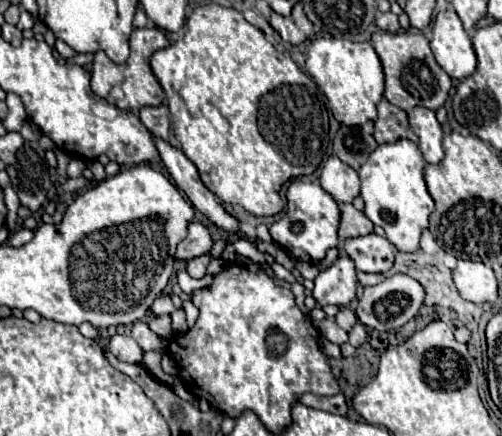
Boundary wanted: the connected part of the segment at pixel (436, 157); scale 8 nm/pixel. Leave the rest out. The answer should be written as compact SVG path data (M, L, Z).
M418 106L408 116L414 134L420 138L418 146L424 154L424 160L428 164L438 164L444 158L444 150L442 150L442 126L438 124L434 112Z

